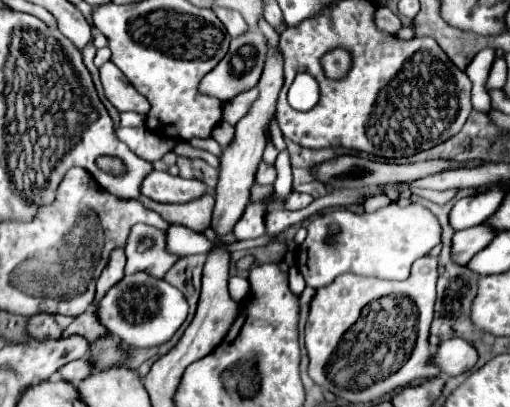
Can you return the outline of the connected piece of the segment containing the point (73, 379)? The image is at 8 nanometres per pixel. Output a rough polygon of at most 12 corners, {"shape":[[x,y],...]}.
{"shape":[[82,357],[64,365],[60,373],[76,385],[92,375],[94,365]]}

